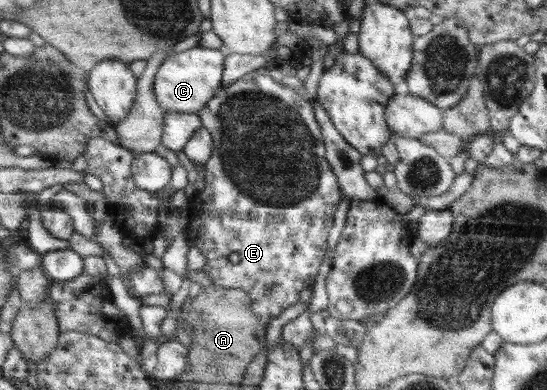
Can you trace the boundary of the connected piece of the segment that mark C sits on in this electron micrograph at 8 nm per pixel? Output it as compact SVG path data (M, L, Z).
M196 46L186 51L168 56L158 67L153 82L154 98L164 113L201 113L205 104L221 88L223 62L226 56L224 49L214 50Z

